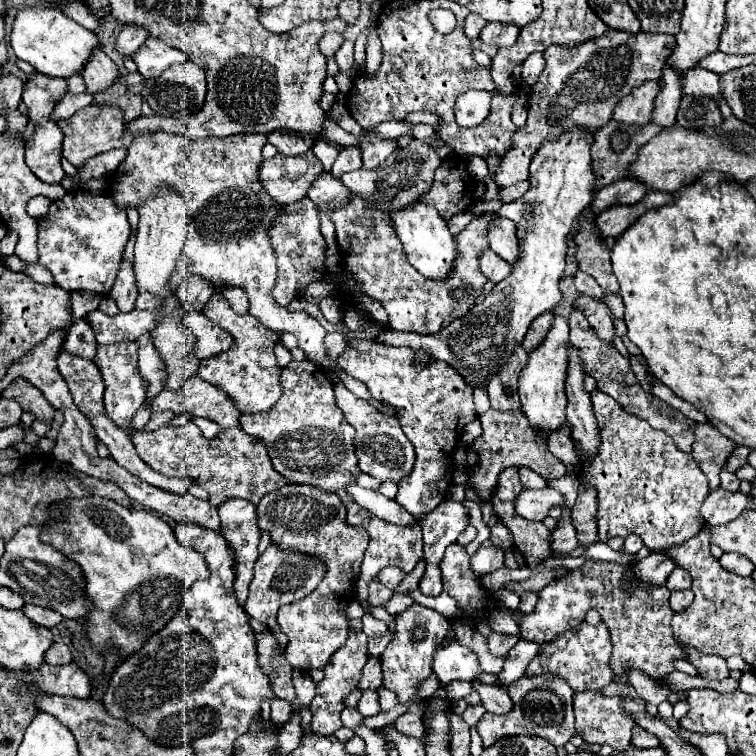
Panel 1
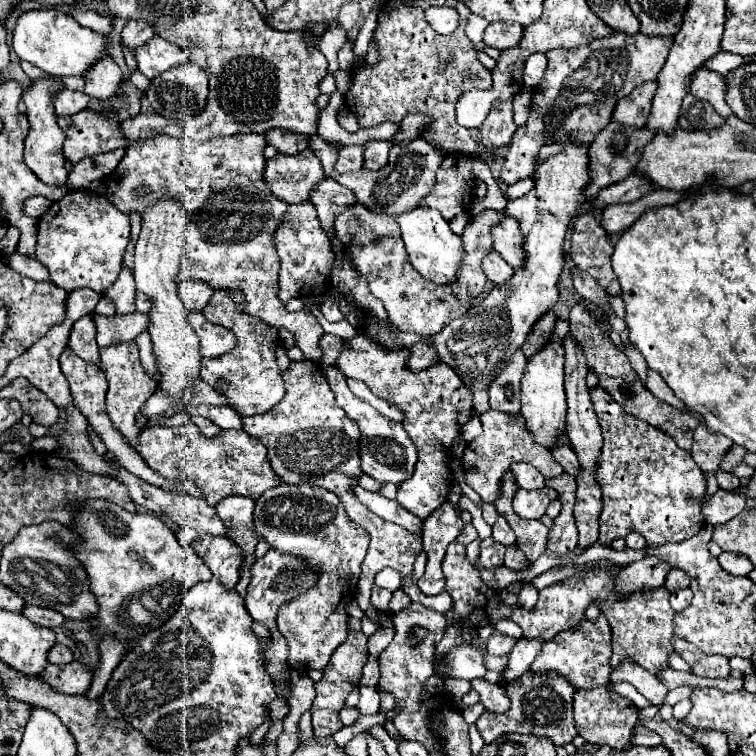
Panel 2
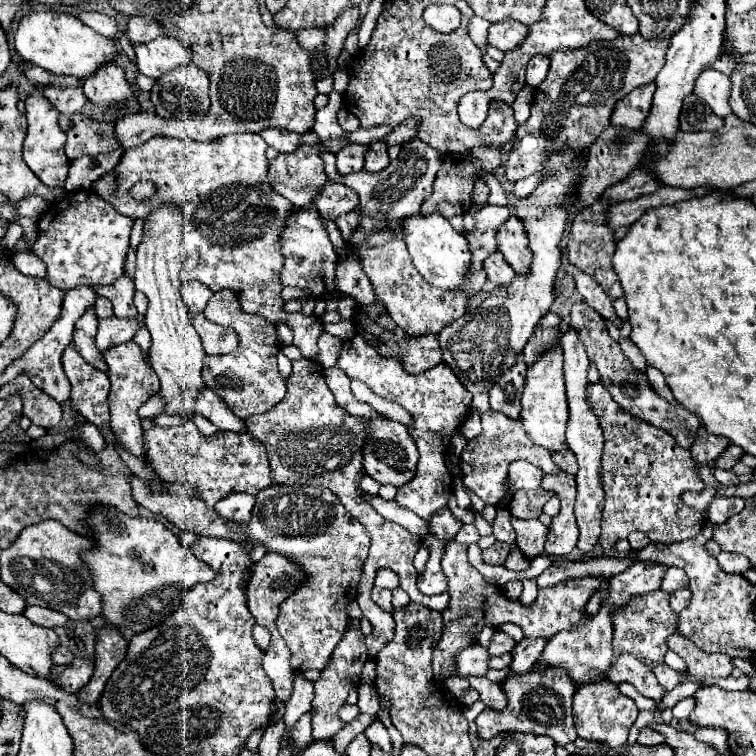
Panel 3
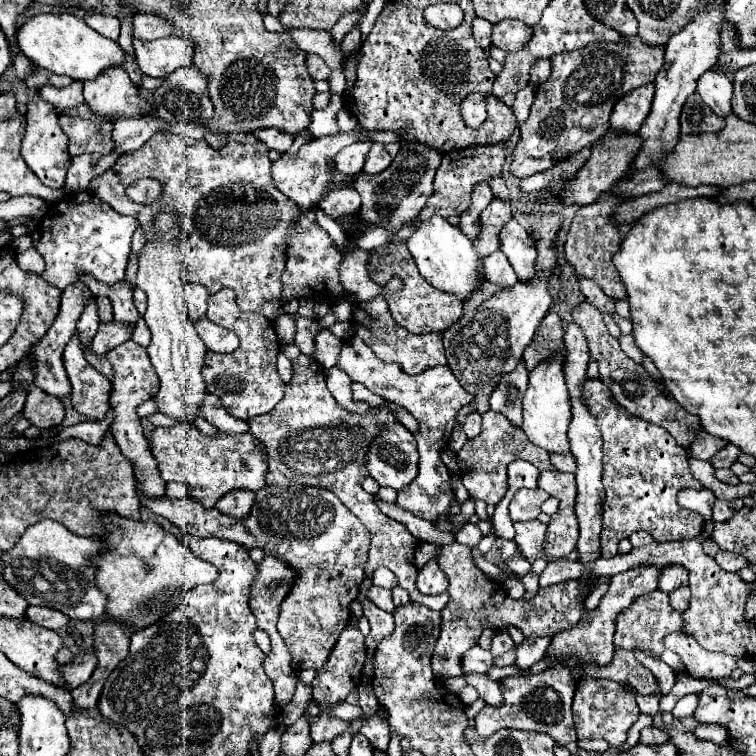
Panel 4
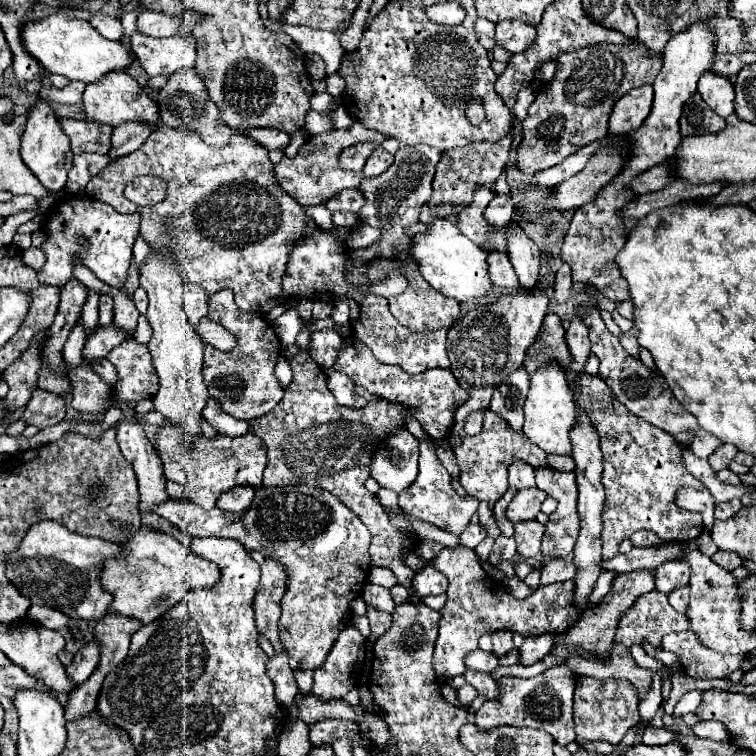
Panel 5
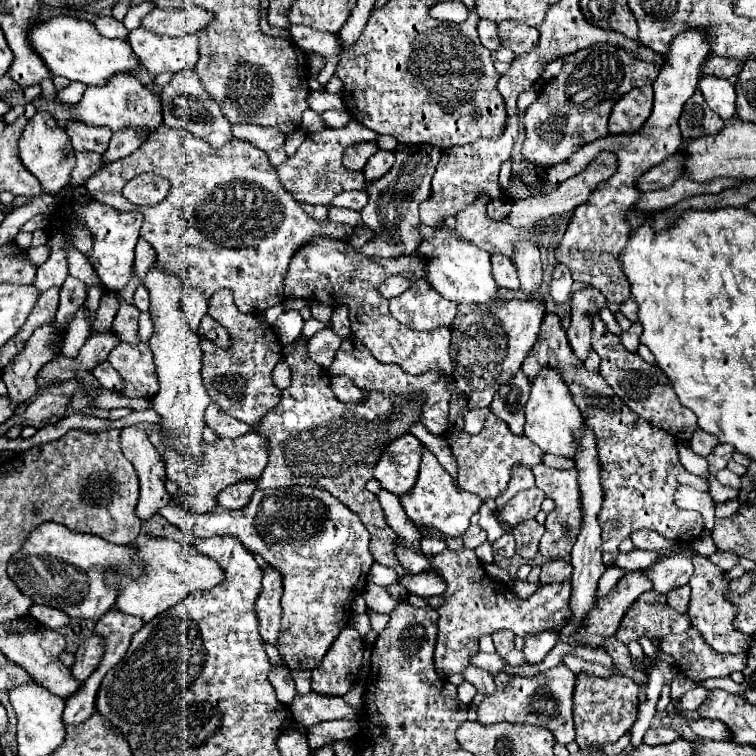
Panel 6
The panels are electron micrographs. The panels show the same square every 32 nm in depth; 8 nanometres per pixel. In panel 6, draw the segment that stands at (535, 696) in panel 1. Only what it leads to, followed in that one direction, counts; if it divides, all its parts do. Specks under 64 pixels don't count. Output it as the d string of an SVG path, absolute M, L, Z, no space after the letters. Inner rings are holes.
M558 664L550 670L538 672L536 676L514 676L514 674L496 674L496 692L486 696L478 706L478 722L496 724L496 722L522 722L522 724L538 724L548 728L556 742L568 744L574 740L574 722L572 722L572 690L576 682L576 674Z

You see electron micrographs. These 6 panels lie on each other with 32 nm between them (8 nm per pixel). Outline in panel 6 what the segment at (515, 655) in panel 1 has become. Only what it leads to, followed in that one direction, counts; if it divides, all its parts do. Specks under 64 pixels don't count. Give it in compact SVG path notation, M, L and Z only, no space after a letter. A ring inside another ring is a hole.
M542 632L540 636L528 636L522 652L526 654L526 660L530 664L536 664L546 658L546 654L556 646L556 642L558 642L558 632Z

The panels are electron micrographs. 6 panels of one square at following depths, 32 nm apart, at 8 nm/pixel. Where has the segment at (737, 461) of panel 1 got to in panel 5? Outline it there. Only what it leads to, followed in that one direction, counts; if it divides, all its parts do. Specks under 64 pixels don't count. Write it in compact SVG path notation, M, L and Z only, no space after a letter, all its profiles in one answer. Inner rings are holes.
M722 444L720 448L716 448L716 452L708 458L710 466L714 466L714 470L720 470L724 466L728 466L728 462L734 458L734 454L738 452L738 448L734 444Z

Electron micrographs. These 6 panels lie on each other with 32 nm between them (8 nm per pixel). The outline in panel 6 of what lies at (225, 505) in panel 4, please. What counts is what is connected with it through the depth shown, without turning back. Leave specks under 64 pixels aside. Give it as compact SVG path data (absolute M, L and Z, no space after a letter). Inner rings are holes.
M240 480L240 482L224 488L218 494L218 504L222 508L228 508L228 510L244 508L244 504L248 504L248 498L252 496L254 490L256 490L256 482L254 480Z

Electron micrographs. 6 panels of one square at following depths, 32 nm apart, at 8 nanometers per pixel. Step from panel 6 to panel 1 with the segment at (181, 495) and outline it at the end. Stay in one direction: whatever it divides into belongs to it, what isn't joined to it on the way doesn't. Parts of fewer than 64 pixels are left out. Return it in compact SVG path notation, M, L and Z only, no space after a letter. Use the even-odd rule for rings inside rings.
M190 420L184 426L162 426L154 432L136 432L134 446L138 456L156 472L190 478L194 484L204 486L210 494L208 502L214 508L228 498L246 498L252 504L258 504L264 492L278 490L286 484L286 480L272 468L266 446L254 436L248 436L242 428L222 430L216 438L208 440L202 436L194 420Z

